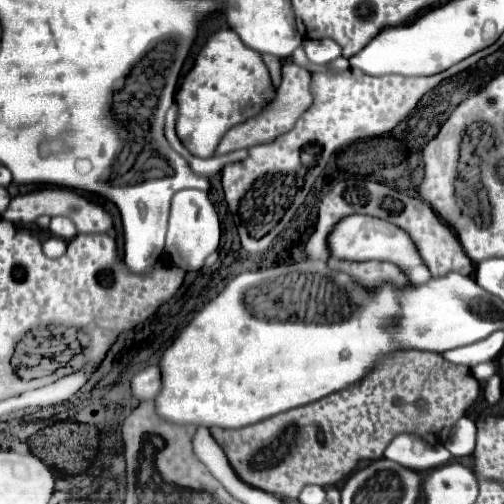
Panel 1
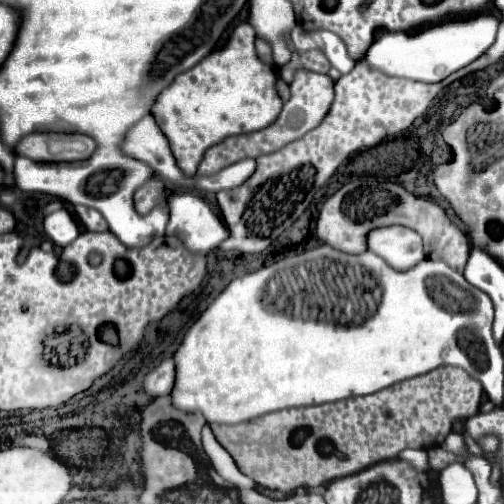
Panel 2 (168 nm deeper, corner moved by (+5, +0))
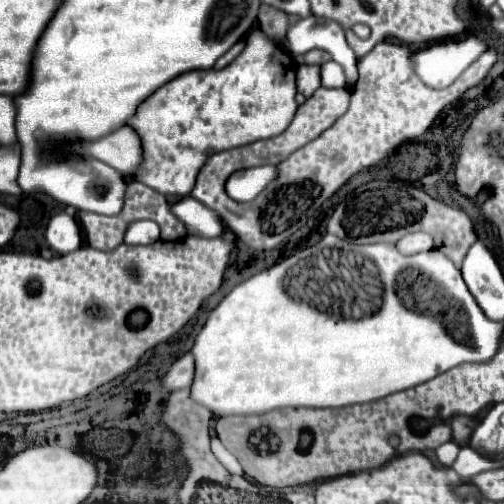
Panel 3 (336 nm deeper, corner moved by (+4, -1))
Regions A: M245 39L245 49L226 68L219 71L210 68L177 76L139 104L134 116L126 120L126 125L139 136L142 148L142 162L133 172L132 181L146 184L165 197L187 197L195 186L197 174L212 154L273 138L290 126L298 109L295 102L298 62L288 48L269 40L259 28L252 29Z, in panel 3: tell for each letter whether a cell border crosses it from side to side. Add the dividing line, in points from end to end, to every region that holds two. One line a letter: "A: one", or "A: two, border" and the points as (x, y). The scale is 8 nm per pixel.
A: one

